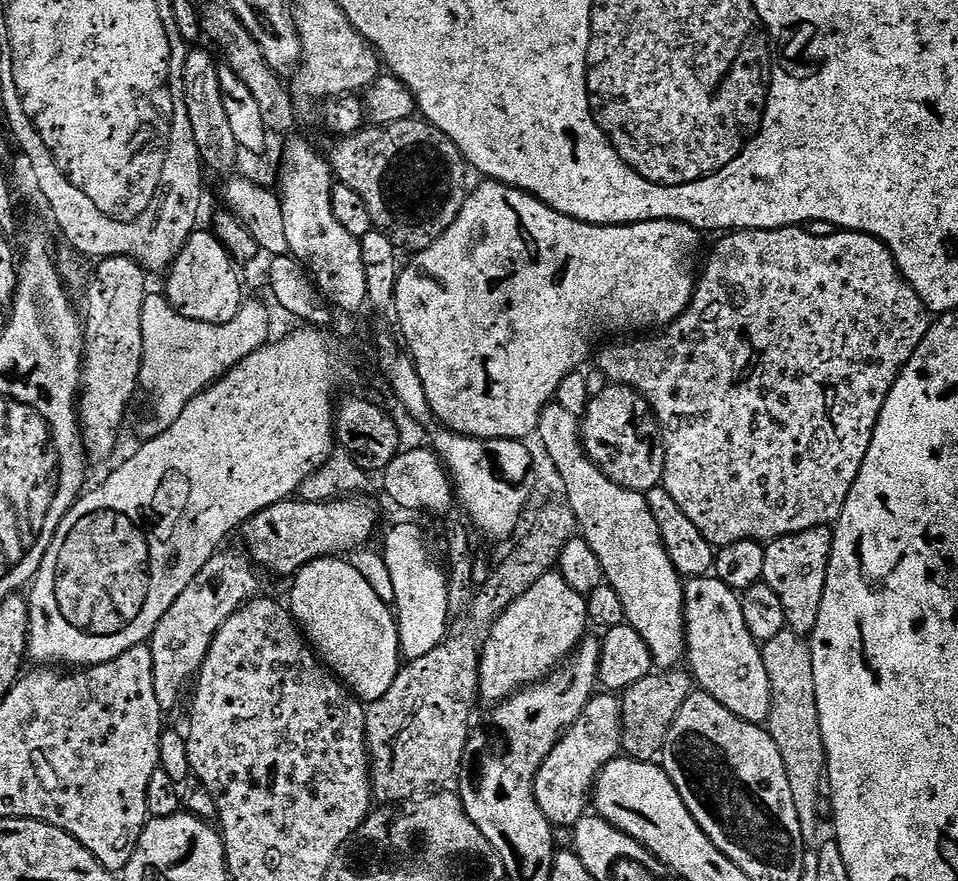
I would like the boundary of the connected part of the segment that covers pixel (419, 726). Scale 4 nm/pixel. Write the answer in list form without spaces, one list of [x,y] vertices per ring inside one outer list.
[[[464,632],[461,636],[449,635],[436,649],[430,651],[425,657],[417,660],[408,660],[401,667],[399,674],[394,678],[394,686],[382,694],[382,698],[371,701],[367,705],[366,715],[368,717],[368,751],[370,753],[370,767],[372,770],[373,793],[379,803],[399,803],[401,800],[411,800],[435,792],[445,791],[448,784],[457,779],[464,762],[464,751],[468,745],[468,733],[473,727],[472,707],[478,704],[478,693],[480,690],[480,653],[482,651],[482,636],[476,632]]]

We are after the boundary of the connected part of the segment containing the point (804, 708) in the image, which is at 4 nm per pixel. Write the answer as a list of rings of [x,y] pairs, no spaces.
[[[785,630],[763,645],[765,666],[772,686],[772,712],[766,727],[786,762],[802,830],[806,834],[812,834],[816,828],[816,815],[820,812],[820,787],[823,789],[826,784],[828,755],[820,729],[812,649],[807,639],[799,638],[804,639],[795,631]]]

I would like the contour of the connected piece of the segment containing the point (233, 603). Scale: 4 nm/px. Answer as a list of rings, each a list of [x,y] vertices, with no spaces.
[[[227,550],[212,556],[210,562],[198,570],[194,582],[178,594],[174,606],[162,614],[158,626],[152,631],[150,647],[154,658],[154,688],[161,708],[171,710],[179,702],[188,683],[199,677],[206,654],[226,618],[259,593],[256,591],[260,588],[260,580],[252,569],[253,561],[245,556]]]

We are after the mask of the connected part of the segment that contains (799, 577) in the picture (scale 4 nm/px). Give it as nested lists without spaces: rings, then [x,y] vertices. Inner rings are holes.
[[[828,526],[811,528],[789,536],[779,536],[764,549],[766,570],[763,583],[769,584],[782,598],[789,629],[799,630],[804,634],[811,634],[816,629],[822,606],[822,594],[826,590],[826,574],[832,553],[832,534],[833,529]]]

